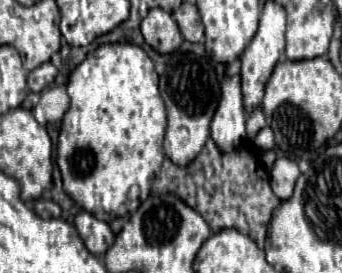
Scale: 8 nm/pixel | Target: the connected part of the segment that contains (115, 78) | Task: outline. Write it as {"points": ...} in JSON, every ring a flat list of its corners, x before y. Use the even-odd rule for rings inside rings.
{"points":[[103,44,91,50,69,76,67,94,71,104,61,122,55,162,63,178,63,190,99,220,111,222,127,214,127,190,131,184,139,184,143,196,147,196,161,168,165,158,163,134,167,128,167,114,157,80,153,60,135,44]]}

